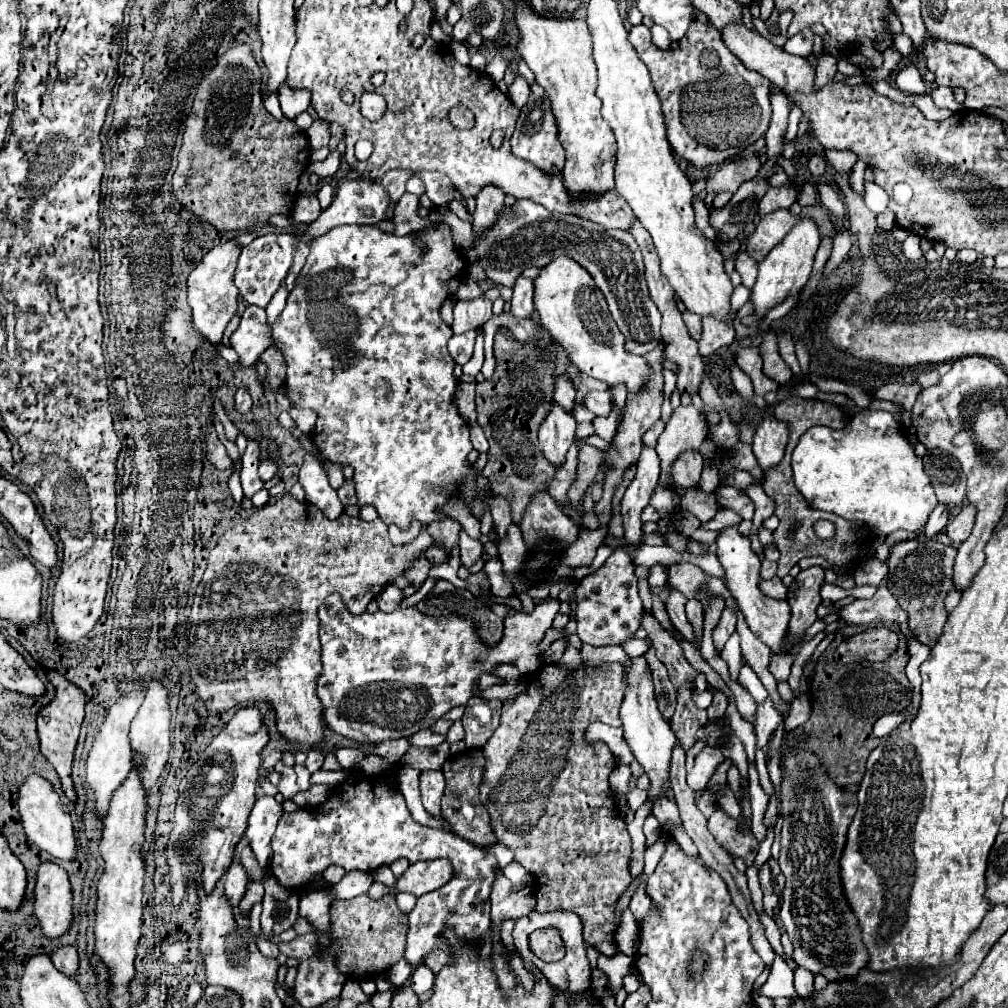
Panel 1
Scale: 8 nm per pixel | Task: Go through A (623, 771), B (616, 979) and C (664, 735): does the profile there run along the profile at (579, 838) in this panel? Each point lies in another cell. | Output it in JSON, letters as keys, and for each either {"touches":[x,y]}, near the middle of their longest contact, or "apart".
{"A":{"touches":[609,783]},"B":{"touches":[610,955]},"C":{"touches":[623,695]}}

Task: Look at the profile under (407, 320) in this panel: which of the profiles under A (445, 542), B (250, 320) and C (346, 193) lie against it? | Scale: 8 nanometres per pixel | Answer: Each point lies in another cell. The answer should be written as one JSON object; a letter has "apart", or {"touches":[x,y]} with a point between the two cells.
{"A":{"touches":[435,521]},"B":{"touches":[272,336]},"C":{"touches":[344,224]}}

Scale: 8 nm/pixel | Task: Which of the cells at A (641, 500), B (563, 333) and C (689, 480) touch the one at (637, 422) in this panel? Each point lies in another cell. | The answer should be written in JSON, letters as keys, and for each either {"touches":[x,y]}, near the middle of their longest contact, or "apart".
{"A":{"touches":[639,453]},"B":{"touches":[647,379]},"C":"apart"}

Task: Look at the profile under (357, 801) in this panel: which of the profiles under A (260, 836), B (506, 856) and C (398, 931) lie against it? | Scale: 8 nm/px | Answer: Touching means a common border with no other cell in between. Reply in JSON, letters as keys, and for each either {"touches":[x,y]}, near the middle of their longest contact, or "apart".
{"A":{"touches":[270,840]},"B":{"touches":[493,856]},"C":{"touches":[406,936]}}

